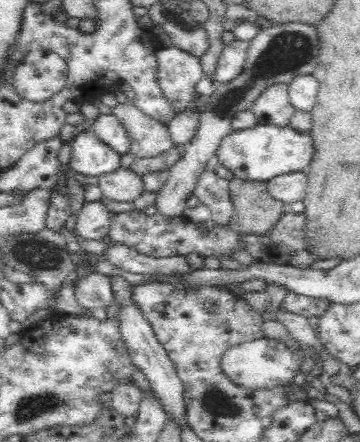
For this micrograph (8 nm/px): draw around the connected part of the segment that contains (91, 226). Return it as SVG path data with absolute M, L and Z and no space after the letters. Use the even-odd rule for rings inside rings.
M100 200L85 202L76 217L74 231L82 238L108 241L110 225L115 212L110 211Z

